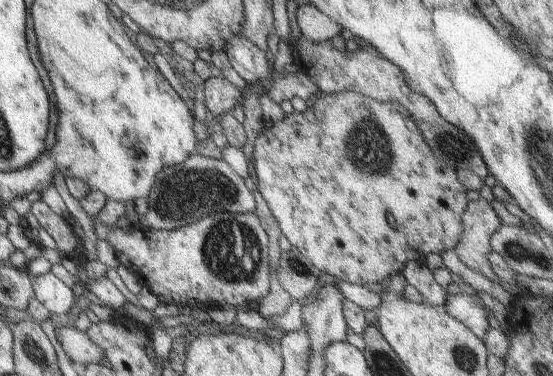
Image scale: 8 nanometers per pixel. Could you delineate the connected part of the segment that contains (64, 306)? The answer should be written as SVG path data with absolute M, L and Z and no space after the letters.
M43 273L34 277L32 287L37 299L40 299L54 315L64 315L72 311L76 303L74 291L54 273Z

